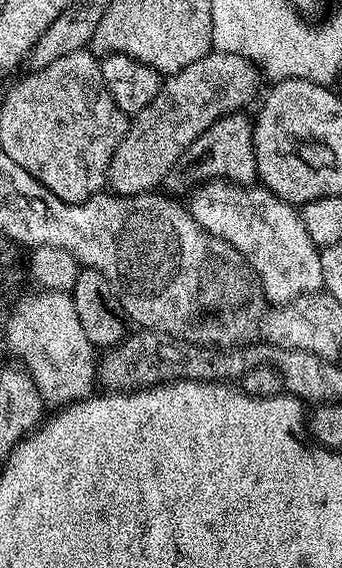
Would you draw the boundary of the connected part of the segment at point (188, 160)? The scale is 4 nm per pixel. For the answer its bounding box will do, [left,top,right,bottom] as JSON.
[162,110,257,194]

